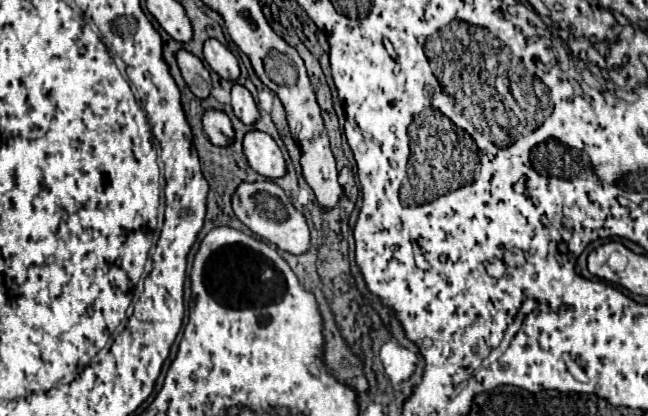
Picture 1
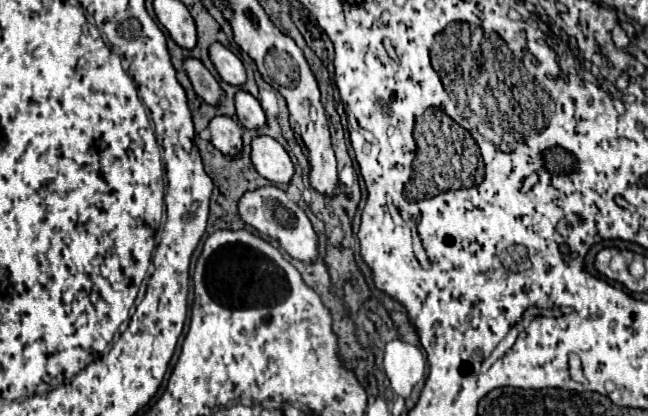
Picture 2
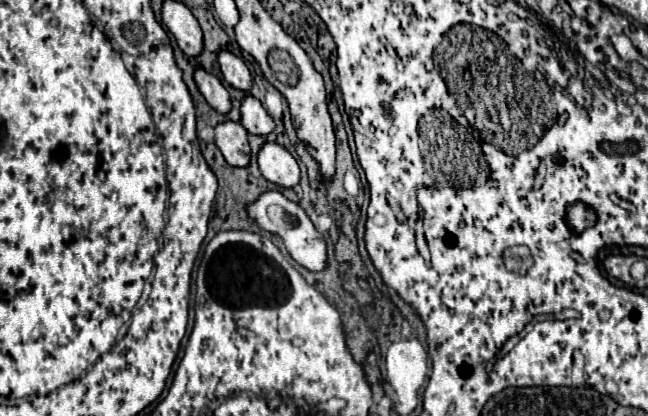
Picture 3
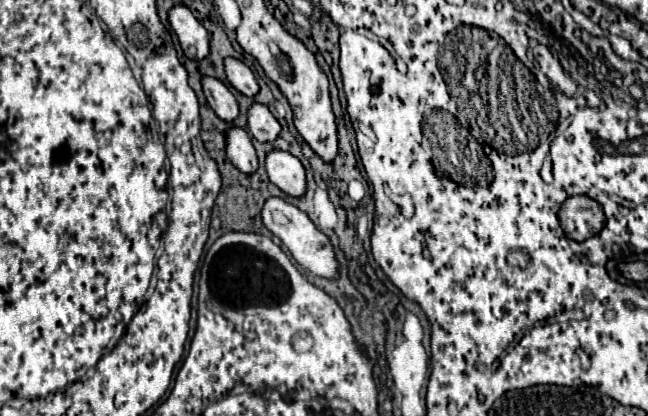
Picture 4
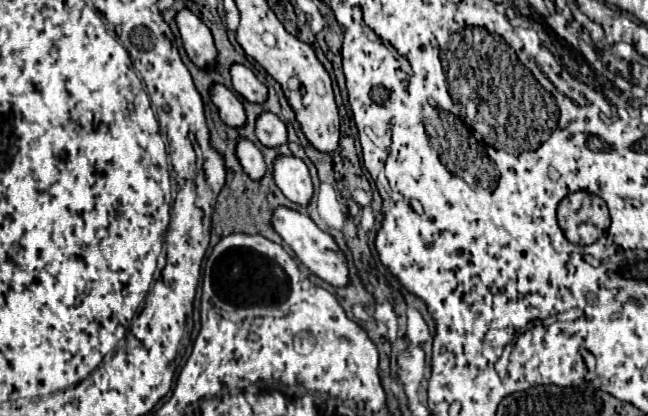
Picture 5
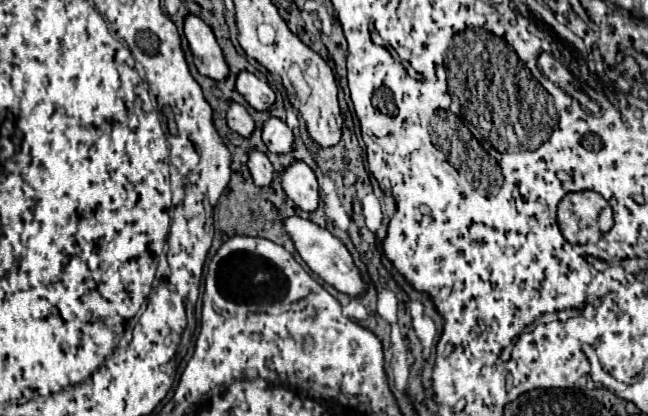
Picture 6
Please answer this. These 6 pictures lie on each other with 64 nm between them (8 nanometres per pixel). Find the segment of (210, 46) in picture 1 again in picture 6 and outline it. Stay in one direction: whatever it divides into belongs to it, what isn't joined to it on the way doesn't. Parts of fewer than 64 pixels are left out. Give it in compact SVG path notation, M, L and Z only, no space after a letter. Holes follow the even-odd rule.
M240 72L238 74L236 90L246 98L246 102L252 108L256 108L260 112L270 112L274 102L276 102L276 94L272 92L272 88L250 72Z

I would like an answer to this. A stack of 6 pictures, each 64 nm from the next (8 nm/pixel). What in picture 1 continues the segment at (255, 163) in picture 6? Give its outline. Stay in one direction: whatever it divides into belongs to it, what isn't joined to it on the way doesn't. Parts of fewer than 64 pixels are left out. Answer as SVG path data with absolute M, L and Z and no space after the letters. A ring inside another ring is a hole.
M208 110L202 118L202 124L204 124L204 132L208 134L210 142L216 144L216 146L228 146L236 136L234 126L232 126L230 118L224 112Z

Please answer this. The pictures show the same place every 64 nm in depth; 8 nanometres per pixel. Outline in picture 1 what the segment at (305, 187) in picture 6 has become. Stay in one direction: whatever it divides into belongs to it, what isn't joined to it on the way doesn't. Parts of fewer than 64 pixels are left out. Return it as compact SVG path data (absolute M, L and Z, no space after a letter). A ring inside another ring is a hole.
M258 130L248 132L244 136L244 154L248 158L250 168L254 168L264 178L278 180L284 178L288 172L284 154L270 134Z

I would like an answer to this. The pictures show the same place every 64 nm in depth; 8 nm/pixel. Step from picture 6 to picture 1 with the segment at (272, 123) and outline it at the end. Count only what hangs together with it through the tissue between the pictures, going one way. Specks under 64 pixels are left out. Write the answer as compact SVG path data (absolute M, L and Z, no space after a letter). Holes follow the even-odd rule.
M234 84L232 88L232 108L236 118L240 118L244 124L254 124L260 118L260 112L252 94L240 84Z

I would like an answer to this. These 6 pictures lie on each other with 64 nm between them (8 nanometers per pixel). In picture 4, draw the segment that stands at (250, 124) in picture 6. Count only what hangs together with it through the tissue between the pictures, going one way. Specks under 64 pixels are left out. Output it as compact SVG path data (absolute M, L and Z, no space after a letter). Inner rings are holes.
M202 78L202 86L204 86L204 94L206 94L210 108L218 114L218 118L226 122L234 122L240 116L238 102L224 82L216 78Z

